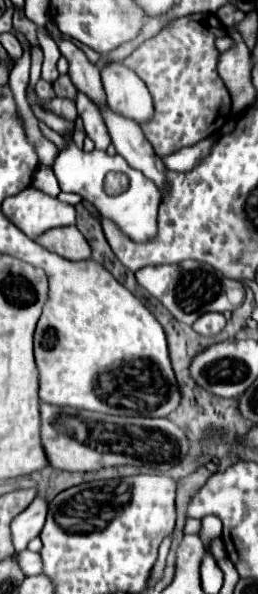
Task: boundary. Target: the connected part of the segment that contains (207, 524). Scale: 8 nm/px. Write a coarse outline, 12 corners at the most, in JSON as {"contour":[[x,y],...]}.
{"contour":[[215,515],[203,517],[201,539],[205,549],[221,535],[221,521]]}

